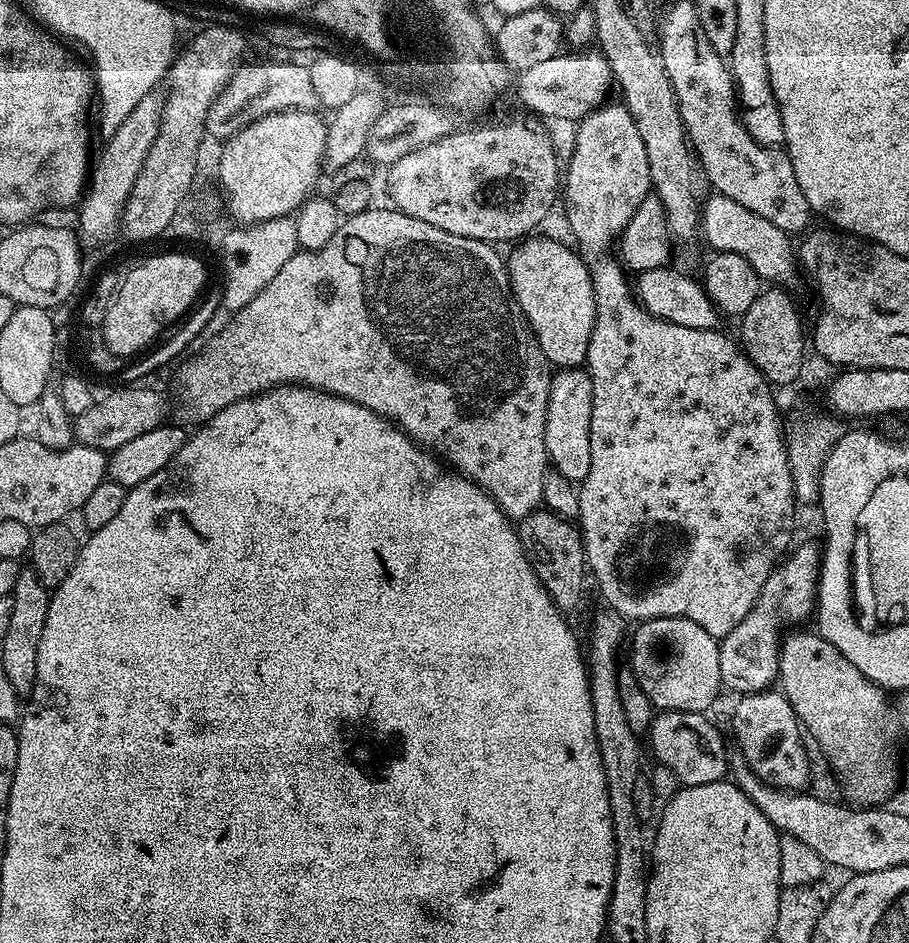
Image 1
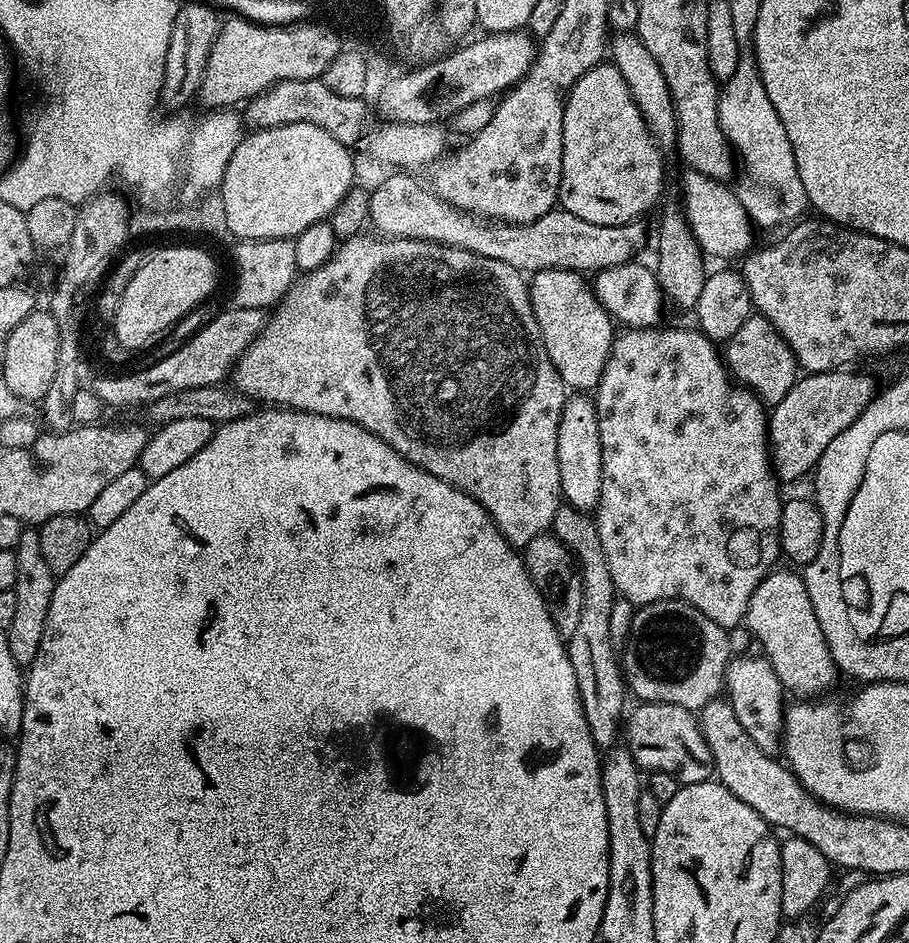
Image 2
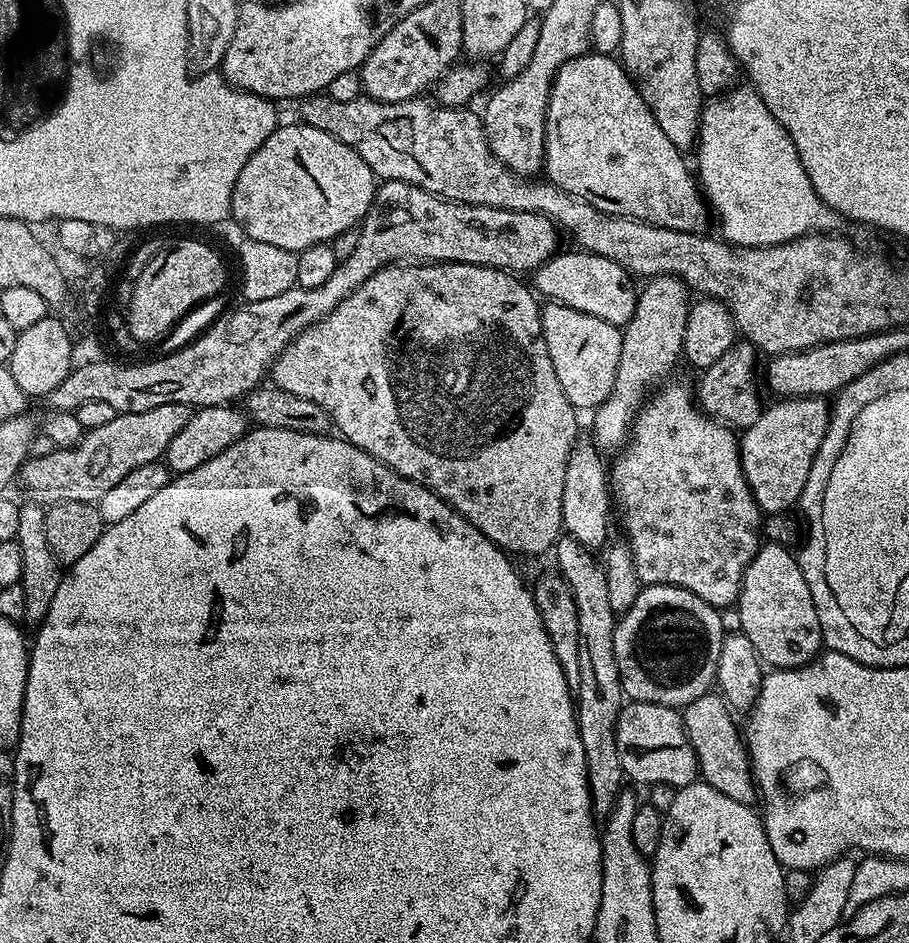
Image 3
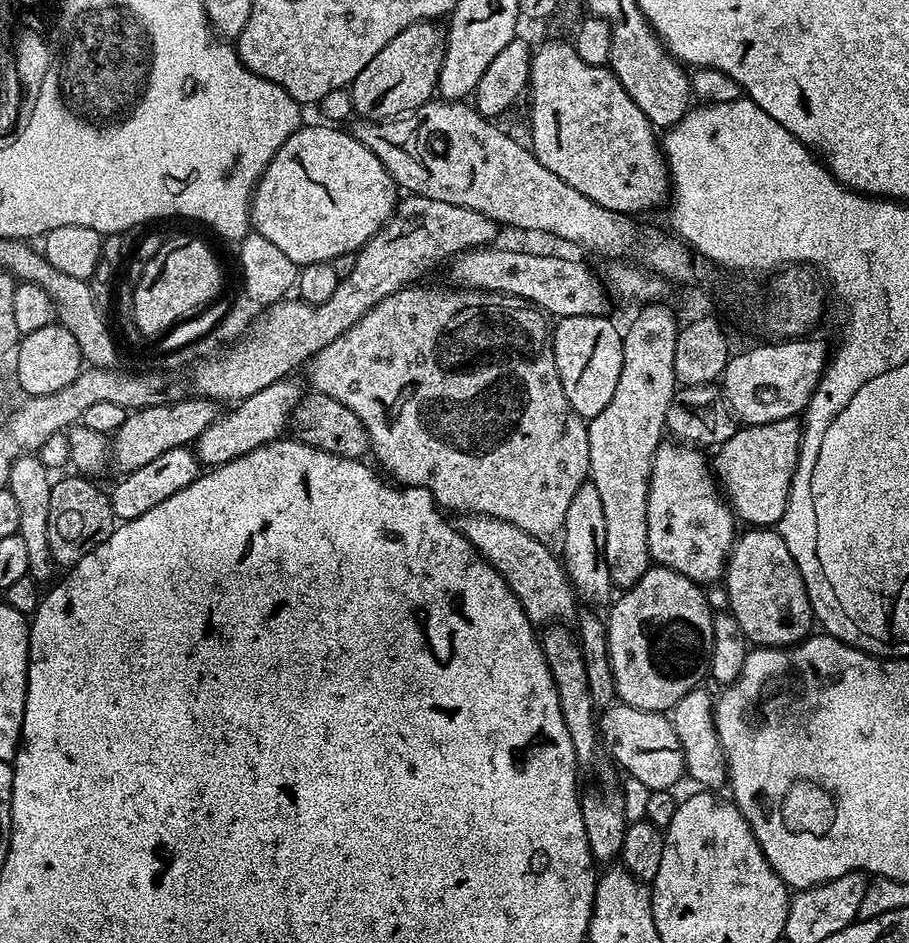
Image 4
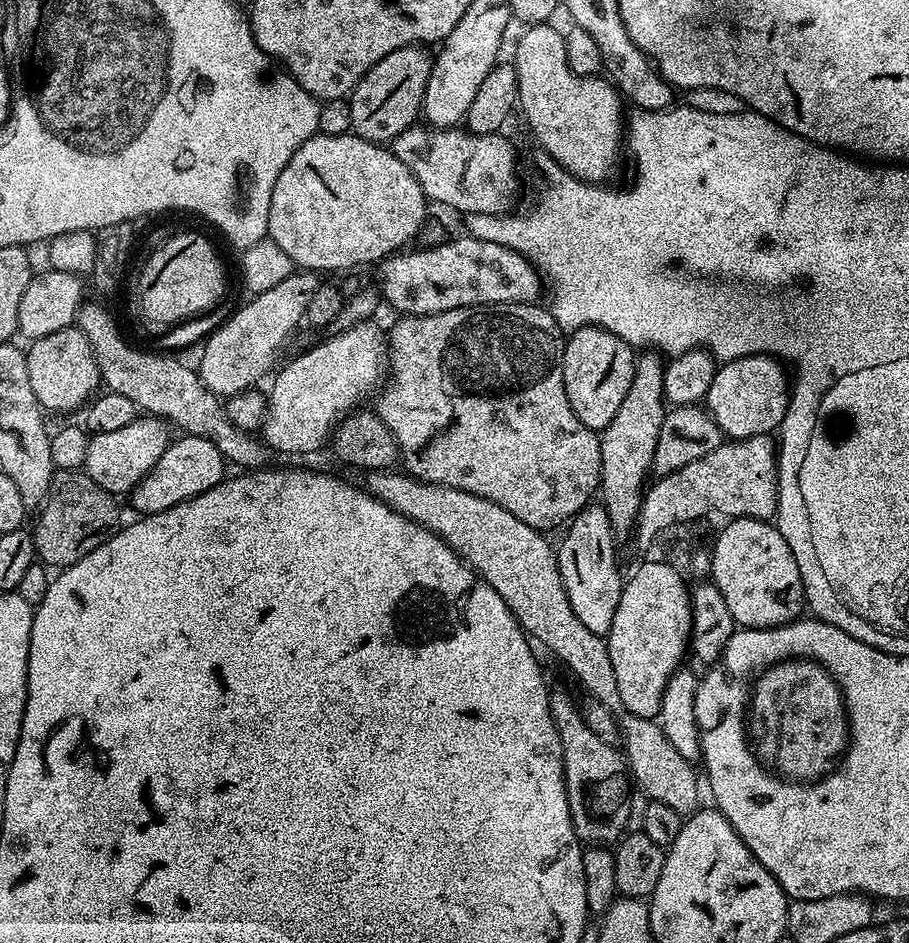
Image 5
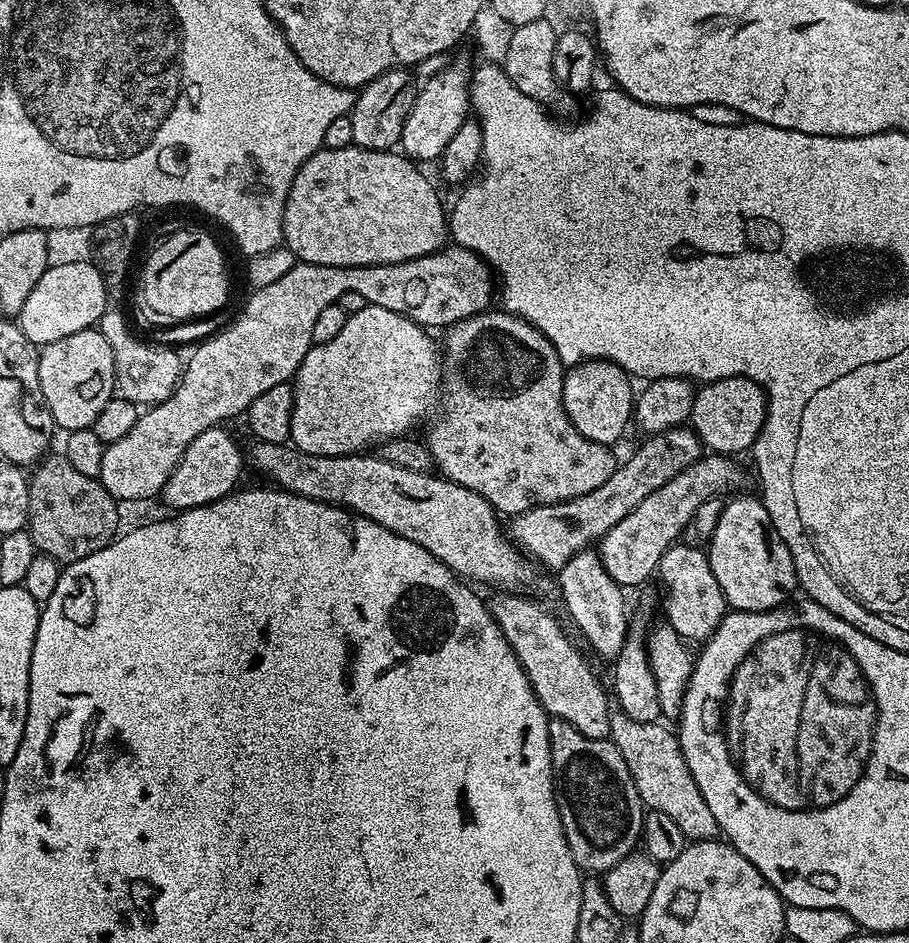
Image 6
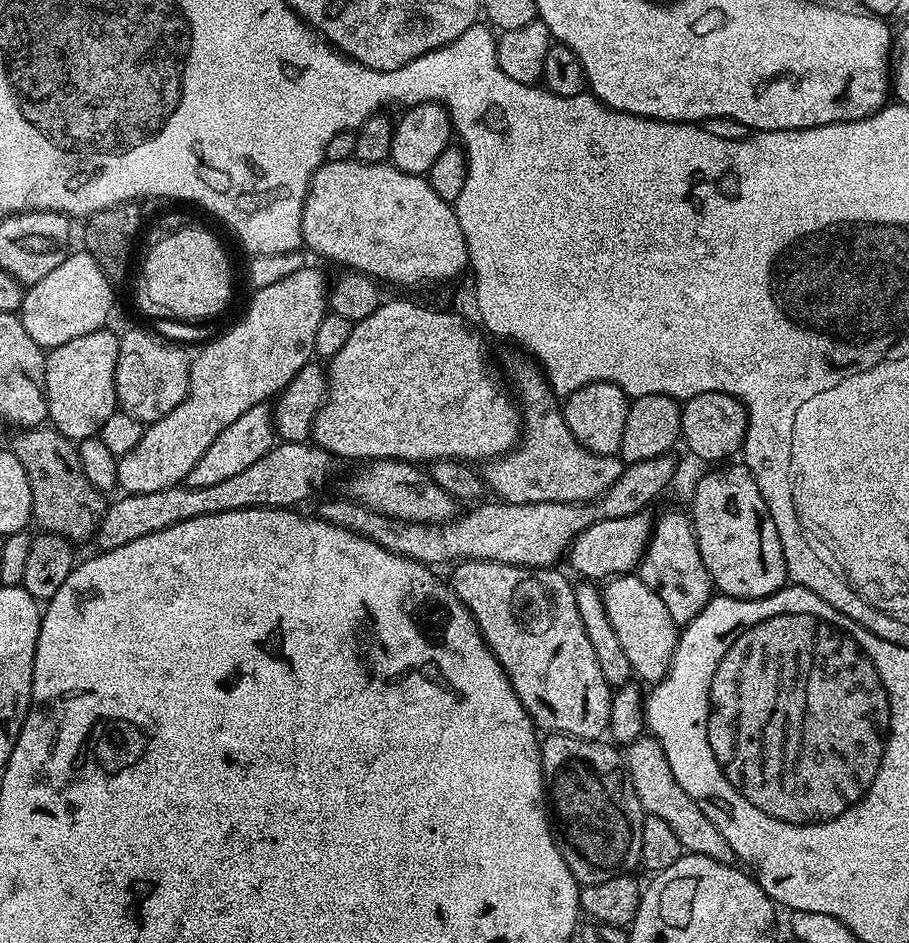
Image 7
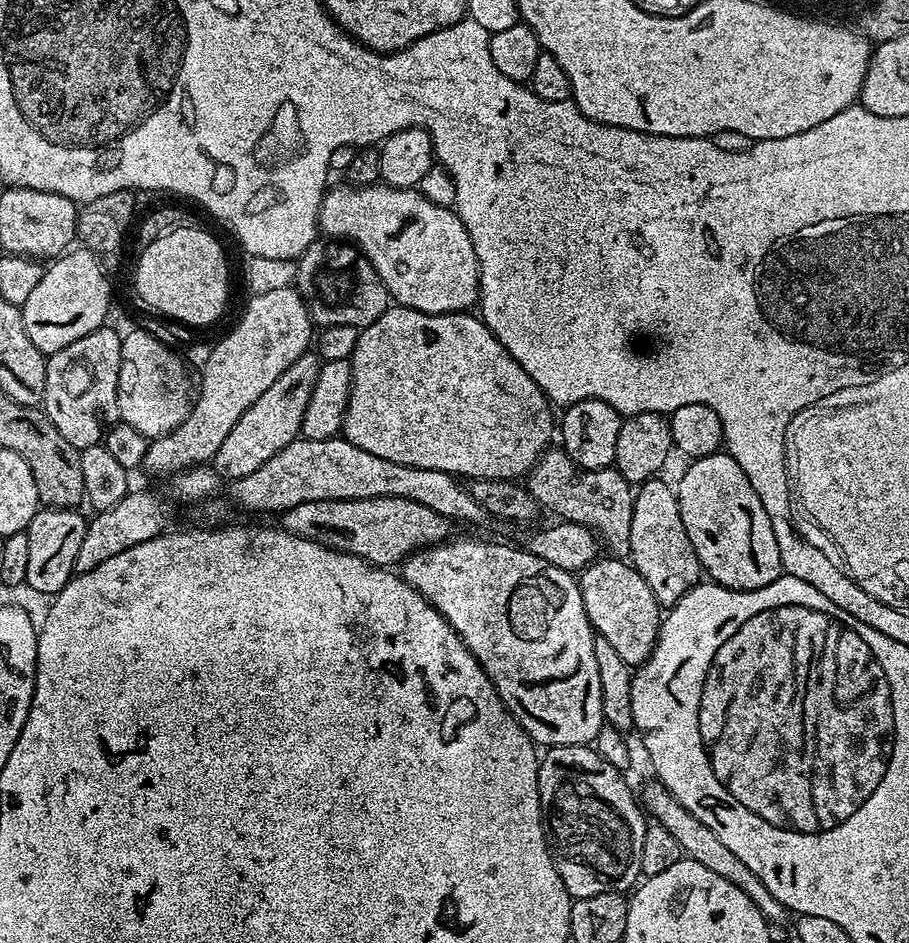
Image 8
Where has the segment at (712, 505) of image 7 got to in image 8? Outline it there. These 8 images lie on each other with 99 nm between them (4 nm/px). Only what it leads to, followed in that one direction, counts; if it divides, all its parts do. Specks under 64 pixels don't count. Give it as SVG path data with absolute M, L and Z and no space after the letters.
M721 450L709 456L697 456L684 472L680 484L676 488L678 506L682 514L682 526L686 526L686 534L690 534L690 546L700 559L700 567L708 572L715 583L733 592L749 592L762 586L770 586L782 574L778 538L774 538L774 526L770 526L770 514L766 514L766 506L762 506L762 498L754 494L754 486L750 486L750 478L742 474L742 466L734 462L727 450Z

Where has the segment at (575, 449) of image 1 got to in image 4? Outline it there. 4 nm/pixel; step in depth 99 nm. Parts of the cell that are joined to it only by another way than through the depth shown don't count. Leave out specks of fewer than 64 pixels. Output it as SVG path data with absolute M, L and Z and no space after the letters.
M591 482L578 486L578 494L570 501L566 509L566 518L562 529L564 536L564 554L562 563L572 587L581 597L584 596L592 604L600 604L613 591L610 570L606 570L606 517L602 515L602 502L598 490L594 490Z

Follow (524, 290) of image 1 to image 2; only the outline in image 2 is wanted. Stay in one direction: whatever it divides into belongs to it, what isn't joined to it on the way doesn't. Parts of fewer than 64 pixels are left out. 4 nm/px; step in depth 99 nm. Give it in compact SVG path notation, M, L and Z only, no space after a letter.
M547 268L531 273L528 297L546 354L550 354L564 385L572 390L595 389L612 349L614 321L598 302L591 283L581 273Z

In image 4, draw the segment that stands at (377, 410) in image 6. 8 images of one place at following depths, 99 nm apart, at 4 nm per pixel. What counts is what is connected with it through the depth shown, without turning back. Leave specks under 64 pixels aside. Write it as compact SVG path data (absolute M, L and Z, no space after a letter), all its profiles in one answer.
M285 378L266 386L266 390L258 390L258 394L250 394L250 398L239 401L235 406L217 416L215 422L202 430L196 439L194 451L197 460L204 466L225 464L250 450L271 440L281 439L289 427L292 412L300 400L302 389L295 384L295 379Z

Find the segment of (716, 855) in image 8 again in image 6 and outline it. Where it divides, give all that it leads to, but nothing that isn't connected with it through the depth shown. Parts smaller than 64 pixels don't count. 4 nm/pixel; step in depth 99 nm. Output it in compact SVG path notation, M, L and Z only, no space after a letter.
M615 698L608 700L608 736L626 761L626 770L630 770L634 786L638 786L645 809L666 814L689 841L717 839L720 827L714 822L714 814L710 814L710 806L706 806L706 798L702 798L702 790L698 790L698 782L690 774L690 766L686 766L679 735L664 724L667 723L634 722Z

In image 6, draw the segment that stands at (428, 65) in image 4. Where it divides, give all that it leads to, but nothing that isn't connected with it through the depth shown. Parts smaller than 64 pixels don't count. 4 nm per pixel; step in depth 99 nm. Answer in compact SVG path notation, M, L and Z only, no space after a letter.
M391 68L359 89L358 95L353 99L349 115L351 129L354 130L355 147L386 152L399 145L402 126L406 126L410 106L414 106L414 98L418 91L417 77L415 75L412 77L410 73L408 68Z

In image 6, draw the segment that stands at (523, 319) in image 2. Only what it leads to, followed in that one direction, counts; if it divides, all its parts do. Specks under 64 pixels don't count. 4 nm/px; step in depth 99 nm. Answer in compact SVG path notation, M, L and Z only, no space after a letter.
M489 310L451 324L443 336L444 382L442 388L444 393L442 403L438 408L438 415L431 421L432 429L429 430L428 436L426 435L432 463L438 469L439 475L458 483L459 486L466 487L467 490L474 490L475 494L480 494L486 502L492 504L498 513L504 516L506 514L505 517L511 518L531 508L566 502L570 498L590 494L590 490L598 490L598 486L602 486L602 482L606 482L606 478L610 478L610 474L614 474L618 457L612 453L613 449L607 444L590 442L585 436L578 434L574 422L570 422L570 418L566 414L566 406L562 402L566 366L558 358L558 350L554 350L550 338L546 338L546 334L542 334L542 330L538 330L533 324L523 320L521 316L511 316L509 312L503 310L497 310L497 312Z

